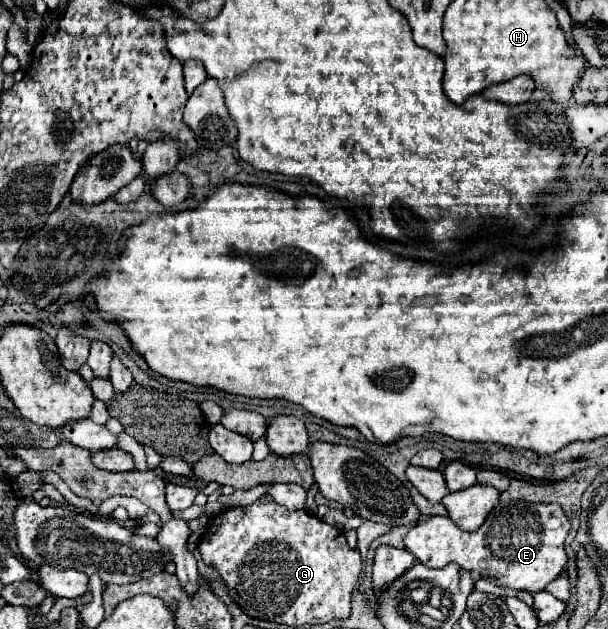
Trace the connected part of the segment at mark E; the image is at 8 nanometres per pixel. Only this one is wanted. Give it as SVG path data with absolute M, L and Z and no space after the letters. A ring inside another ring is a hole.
M499 503L485 523L473 531L461 531L449 517L427 517L419 521L405 533L405 549L415 555L415 559L431 569L441 569L447 563L457 563L459 567L477 573L481 577L495 579L497 583L517 589L537 593L543 591L549 581L563 573L567 563L567 553L563 549L565 537L571 529L561 505L557 503Z

